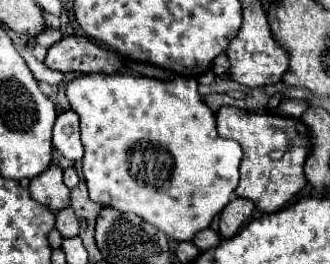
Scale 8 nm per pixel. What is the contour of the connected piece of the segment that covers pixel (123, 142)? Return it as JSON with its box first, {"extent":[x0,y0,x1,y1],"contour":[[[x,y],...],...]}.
{"extent":[67,72,241,242],"contour":[[[95,72],[95,74],[81,74],[79,78],[73,78],[67,84],[67,100],[71,104],[71,110],[79,114],[81,118],[81,142],[85,146],[85,156],[83,156],[83,178],[87,182],[89,188],[89,196],[91,200],[95,200],[101,206],[111,206],[119,212],[133,212],[137,216],[141,216],[143,220],[149,220],[149,224],[153,224],[155,228],[163,230],[171,240],[181,242],[181,240],[193,240],[193,236],[207,228],[211,224],[211,220],[227,206],[227,202],[231,200],[231,194],[235,192],[237,184],[239,184],[239,162],[241,162],[241,146],[235,140],[225,140],[217,134],[215,130],[215,114],[207,108],[207,104],[203,104],[199,92],[197,92],[197,80],[189,78],[189,76],[177,76],[171,82],[165,80],[155,80],[155,78],[145,78],[145,76],[129,76],[129,74],[103,74],[103,72]]]}

